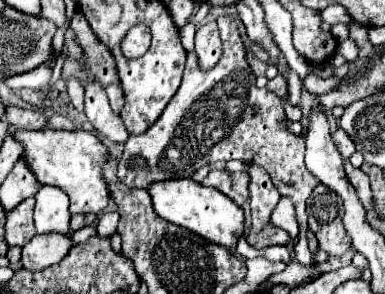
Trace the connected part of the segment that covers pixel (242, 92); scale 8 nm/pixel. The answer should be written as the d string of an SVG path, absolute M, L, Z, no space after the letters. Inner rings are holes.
M219 17L217 25L223 39L223 57L215 69L201 71L197 67L197 55L187 53L185 75L179 91L145 133L129 135L119 161L117 177L127 187L147 189L157 181L191 177L199 167L215 161L237 159L249 165L257 163L267 169L277 191L293 199L297 221L301 225L294 248L295 258L302 265L309 266L312 257L306 237L308 215L305 213L305 201L315 185L319 185L319 179L311 175L303 163L305 141L301 135L293 135L283 127L281 121L285 119L285 111L281 99L277 99L277 95L269 89L255 87L255 75L249 71L245 61L245 47L233 19ZM253 105L259 105L257 115L253 115Z

